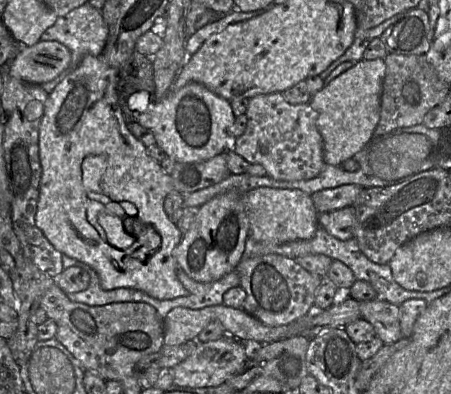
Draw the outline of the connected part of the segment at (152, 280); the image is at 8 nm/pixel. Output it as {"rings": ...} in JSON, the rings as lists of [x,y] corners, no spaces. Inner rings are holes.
{"rings":[[[87,54],[75,68],[65,75],[53,91],[49,93],[45,102],[44,114],[39,126],[39,156],[42,174],[40,178],[39,199],[35,223],[55,249],[95,270],[99,276],[101,287],[105,290],[130,288],[142,291],[159,300],[187,296],[189,292],[178,279],[178,263],[174,257],[174,249],[181,241],[183,234],[163,208],[165,197],[175,190],[173,178],[171,174],[167,174],[162,169],[160,162],[149,156],[147,147],[129,130],[127,119],[119,102],[119,80],[119,71],[108,65],[103,54],[98,56]],[[134,218],[137,218],[142,223],[142,229],[135,235],[135,237],[131,223],[131,220]],[[148,226],[154,227],[161,238],[159,248],[151,254],[150,249],[147,246]]]}

